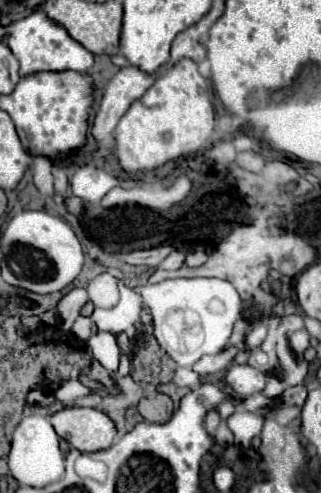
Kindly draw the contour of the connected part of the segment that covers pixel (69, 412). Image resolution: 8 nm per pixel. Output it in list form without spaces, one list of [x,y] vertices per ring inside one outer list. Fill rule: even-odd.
[[[62,409],[50,417],[56,433],[82,453],[104,451],[116,437],[116,423],[100,409]]]

